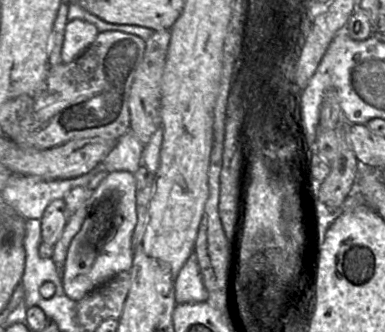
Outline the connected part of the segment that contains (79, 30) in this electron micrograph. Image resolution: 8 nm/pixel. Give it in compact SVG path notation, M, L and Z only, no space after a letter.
M81 21L68 22L63 34L62 64L73 62L80 57L97 37L98 32L89 24Z

